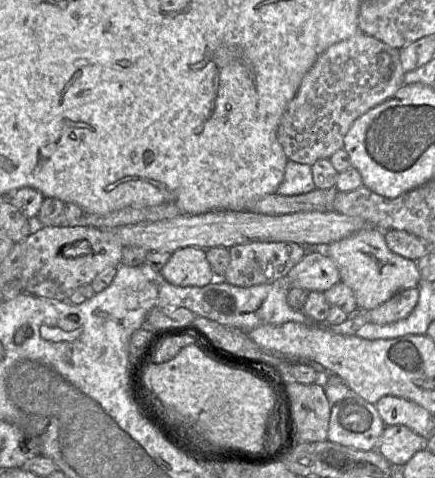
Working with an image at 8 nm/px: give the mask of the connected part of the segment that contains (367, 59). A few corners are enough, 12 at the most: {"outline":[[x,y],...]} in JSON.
{"outline":[[358,32],[303,77],[278,126],[288,160],[344,148],[404,85],[400,50]]}

